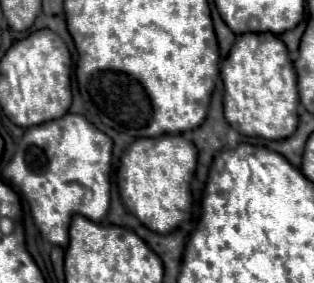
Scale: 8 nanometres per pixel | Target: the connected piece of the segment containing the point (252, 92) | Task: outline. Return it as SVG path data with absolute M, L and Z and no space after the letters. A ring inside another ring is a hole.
M242 34L222 62L224 116L228 124L246 136L282 140L292 136L298 124L296 72L284 42L276 34Z

